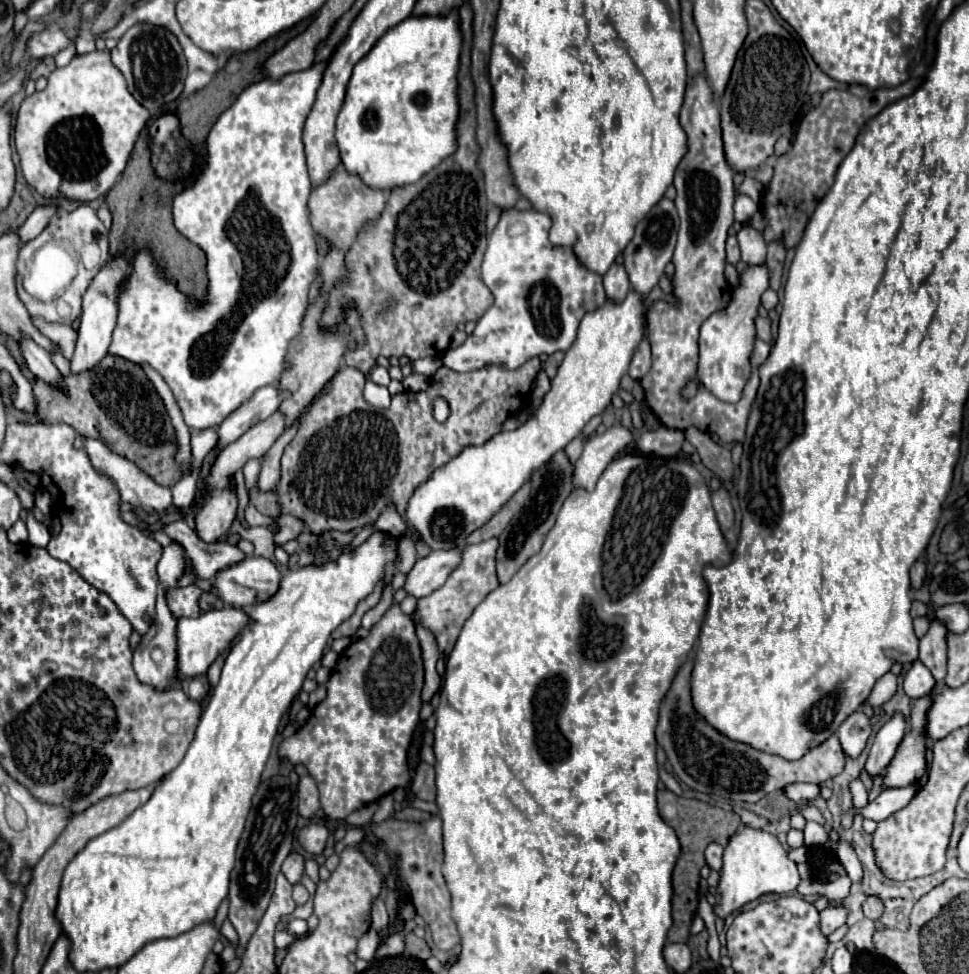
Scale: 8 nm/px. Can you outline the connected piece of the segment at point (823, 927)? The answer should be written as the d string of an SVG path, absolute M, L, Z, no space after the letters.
M837 904L833 908L825 908L821 914L819 914L819 930L823 936L829 936L833 930L837 930L839 926L845 924L845 918L847 918L847 910Z

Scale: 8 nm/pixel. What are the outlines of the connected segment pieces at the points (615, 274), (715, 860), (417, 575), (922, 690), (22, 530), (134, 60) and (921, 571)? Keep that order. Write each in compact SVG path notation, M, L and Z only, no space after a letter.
M613 264L607 274L603 276L603 286L605 286L605 292L609 298L613 300L623 300L625 294L629 292L631 284L629 284L629 276L627 276L627 270L623 264Z
M709 844L707 850L705 850L705 860L709 864L711 870L721 870L721 858L723 858L723 852L725 848L721 844Z
M459 548L435 550L429 556L417 560L411 572L407 574L407 580L403 586L407 596L413 596L417 600L429 596L433 590L437 590L437 586L445 582L445 578L453 572L453 568L459 562L461 562Z
M913 660L909 672L905 674L905 680L903 680L905 694L911 700L917 700L917 698L927 696L933 690L933 686L935 686L935 678L929 672L929 668L921 660Z
M19 518L9 530L7 530L7 536L11 542L27 542L27 526L25 522Z
M139 22L131 26L111 50L111 60L125 74L129 92L151 114L177 100L183 92L183 84L187 78L187 60L177 36L163 26L155 26L149 22Z
M917 560L917 562L911 566L911 586L913 586L913 588L921 588L923 578L925 578L925 562L923 562L923 560Z

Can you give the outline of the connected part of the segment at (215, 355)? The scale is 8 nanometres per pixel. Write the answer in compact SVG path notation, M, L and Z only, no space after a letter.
M327 60L315 62L307 70L285 74L279 80L265 78L245 88L211 128L201 176L175 196L175 228L207 254L209 292L205 304L195 306L167 282L149 252L135 256L129 284L119 294L119 318L109 354L135 364L149 364L157 370L171 388L189 430L219 426L257 388L275 384L283 370L289 342L301 330L301 318L309 306L309 286L319 266L307 210L311 180L301 134L325 68Z

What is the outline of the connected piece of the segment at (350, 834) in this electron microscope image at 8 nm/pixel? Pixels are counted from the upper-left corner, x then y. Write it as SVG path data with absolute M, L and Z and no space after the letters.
M352 827L350 828L345 837L335 845L335 852L337 854L341 853L345 847L349 845L354 845L356 842L360 842L364 837L364 833L361 828Z

